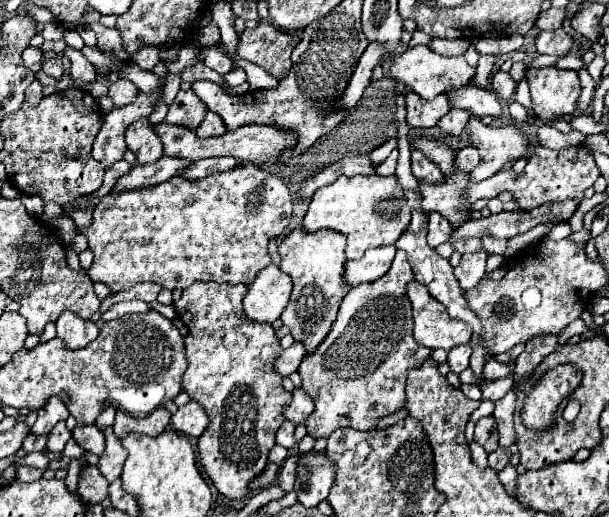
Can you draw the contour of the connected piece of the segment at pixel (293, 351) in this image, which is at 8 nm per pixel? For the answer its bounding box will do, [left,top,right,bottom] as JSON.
[275,342,305,376]

